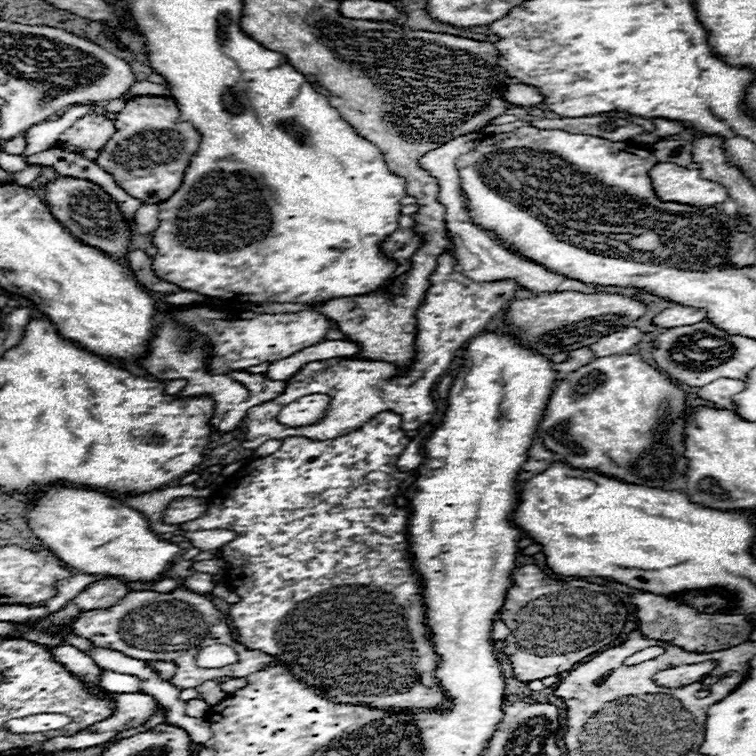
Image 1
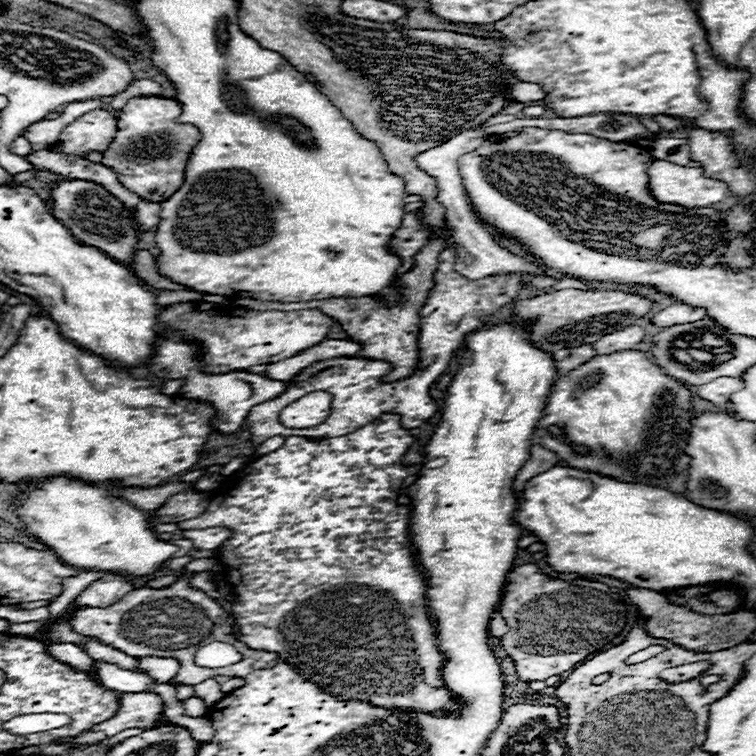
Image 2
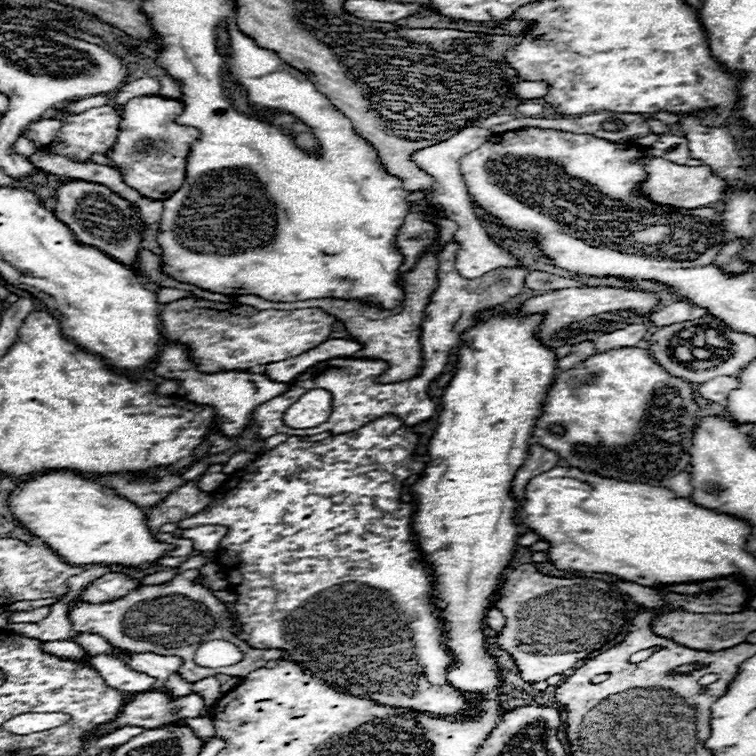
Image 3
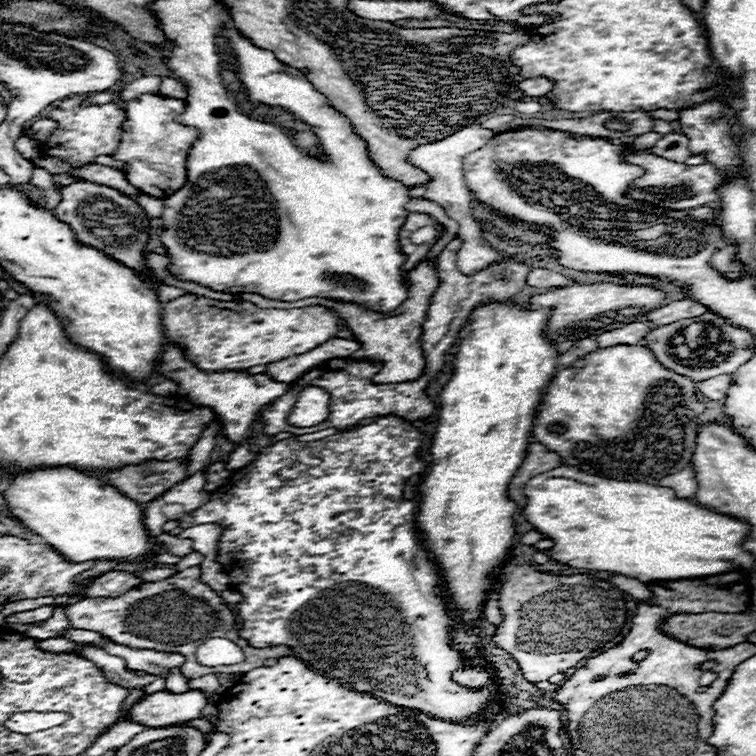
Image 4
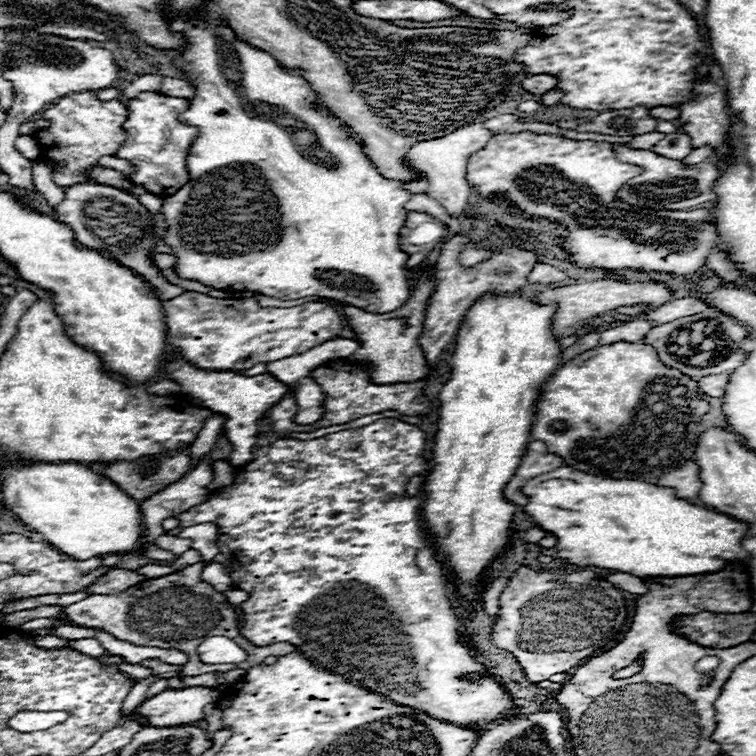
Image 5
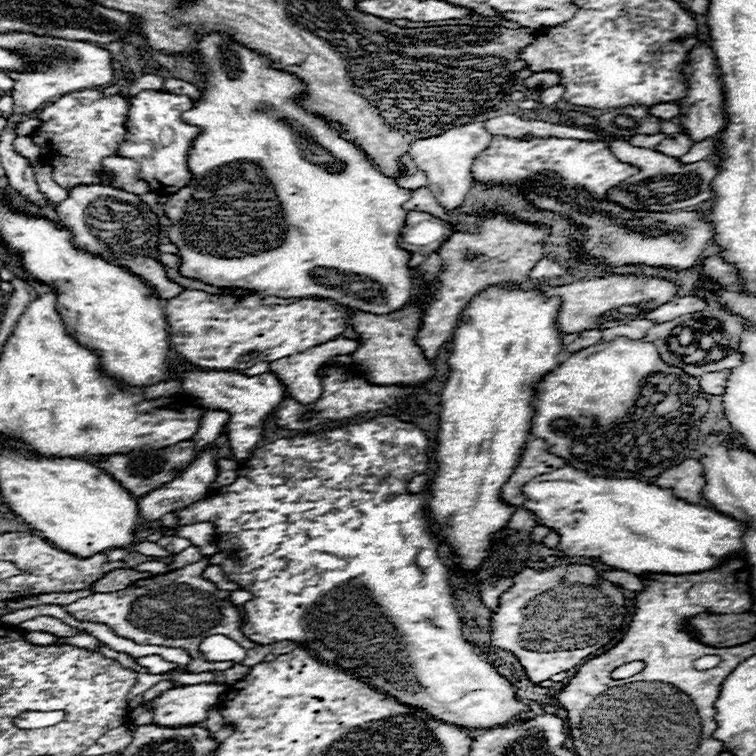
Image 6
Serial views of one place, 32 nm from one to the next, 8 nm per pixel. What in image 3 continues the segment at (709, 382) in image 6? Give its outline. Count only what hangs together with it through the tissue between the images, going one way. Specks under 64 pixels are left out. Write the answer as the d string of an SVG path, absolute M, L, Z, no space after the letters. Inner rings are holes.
M718 376L718 378L710 380L710 382L704 382L704 384L696 386L696 390L698 390L698 394L702 398L706 398L710 402L716 402L720 406L726 406L728 394L732 390L736 390L736 388L740 388L740 382L734 376Z

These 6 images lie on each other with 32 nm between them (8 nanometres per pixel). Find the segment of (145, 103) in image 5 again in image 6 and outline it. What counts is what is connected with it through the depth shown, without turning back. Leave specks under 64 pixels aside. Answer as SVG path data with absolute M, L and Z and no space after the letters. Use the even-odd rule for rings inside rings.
M144 90L130 98L126 140L118 148L118 156L132 158L134 162L138 162L140 178L156 194L174 194L192 178L188 170L188 150L200 134L200 128L180 120L180 114L190 108L192 100L188 96L166 94L160 90Z

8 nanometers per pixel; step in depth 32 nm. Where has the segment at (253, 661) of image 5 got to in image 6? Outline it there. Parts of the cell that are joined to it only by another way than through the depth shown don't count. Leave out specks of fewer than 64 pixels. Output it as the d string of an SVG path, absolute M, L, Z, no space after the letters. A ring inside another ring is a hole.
M202 558L196 564L188 564L180 570L156 576L150 586L140 586L140 588L130 586L128 590L120 590L116 594L90 594L88 598L82 598L64 608L76 620L106 624L116 636L128 638L136 644L154 644L154 646L186 650L192 658L192 662L186 666L186 672L192 672L192 674L228 670L234 666L234 662L206 662L202 658L198 646L206 636L222 634L222 636L236 640L246 650L246 660L242 662L244 666L256 666L256 664L264 662L264 658L268 654L280 656L280 654L288 654L300 646L296 642L276 642L276 644L268 644L268 646L256 646L254 642L250 642L240 630L240 626L242 626L240 612L230 602L228 592L218 590L212 582L202 578L202 572L208 564L210 562L206 558Z

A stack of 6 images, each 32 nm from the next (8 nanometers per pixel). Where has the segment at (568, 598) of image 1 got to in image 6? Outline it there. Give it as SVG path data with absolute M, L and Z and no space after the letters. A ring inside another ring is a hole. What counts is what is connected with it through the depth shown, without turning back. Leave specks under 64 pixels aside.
M560 564L554 568L544 568L544 570L522 568L514 576L514 584L508 588L508 592L500 596L498 612L492 614L492 644L496 648L512 652L520 660L522 668L526 670L528 680L534 684L540 684L558 672L568 672L576 668L586 656L606 646L616 636L616 632L620 630L624 622L624 616L626 616L624 602L626 600L620 588L600 578L594 566Z

